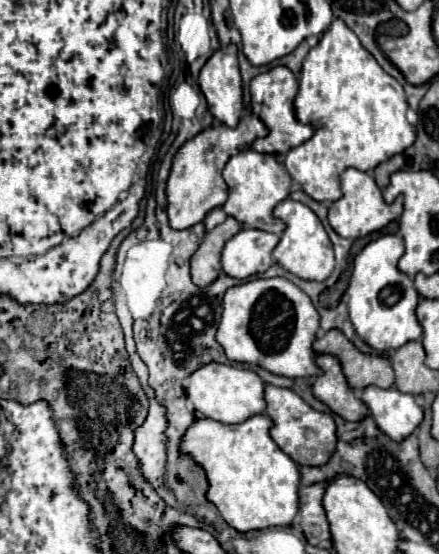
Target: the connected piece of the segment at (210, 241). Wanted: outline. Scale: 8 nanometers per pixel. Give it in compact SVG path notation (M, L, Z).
M228 216L222 224L218 224L212 232L208 232L204 236L200 248L196 250L196 254L192 256L192 262L190 262L192 282L196 286L204 288L204 286L208 286L208 284L212 284L216 280L216 276L220 274L222 248L226 244L226 240L230 240L242 228L244 228L242 222Z

